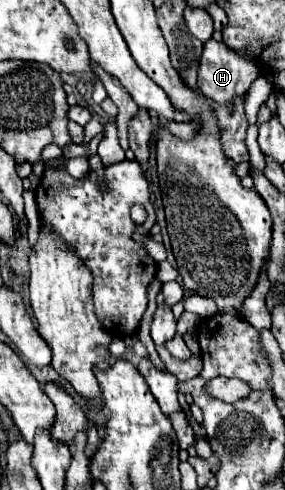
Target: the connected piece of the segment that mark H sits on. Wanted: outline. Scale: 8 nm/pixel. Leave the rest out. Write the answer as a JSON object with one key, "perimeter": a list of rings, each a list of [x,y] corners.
{"perimeter":[[[214,39],[204,43],[204,53],[198,67],[198,89],[204,97],[216,101],[218,105],[232,105],[234,97],[242,97],[258,75],[260,75],[260,69],[248,63],[248,59],[242,59],[238,51],[230,51],[226,43],[218,43]]]}

